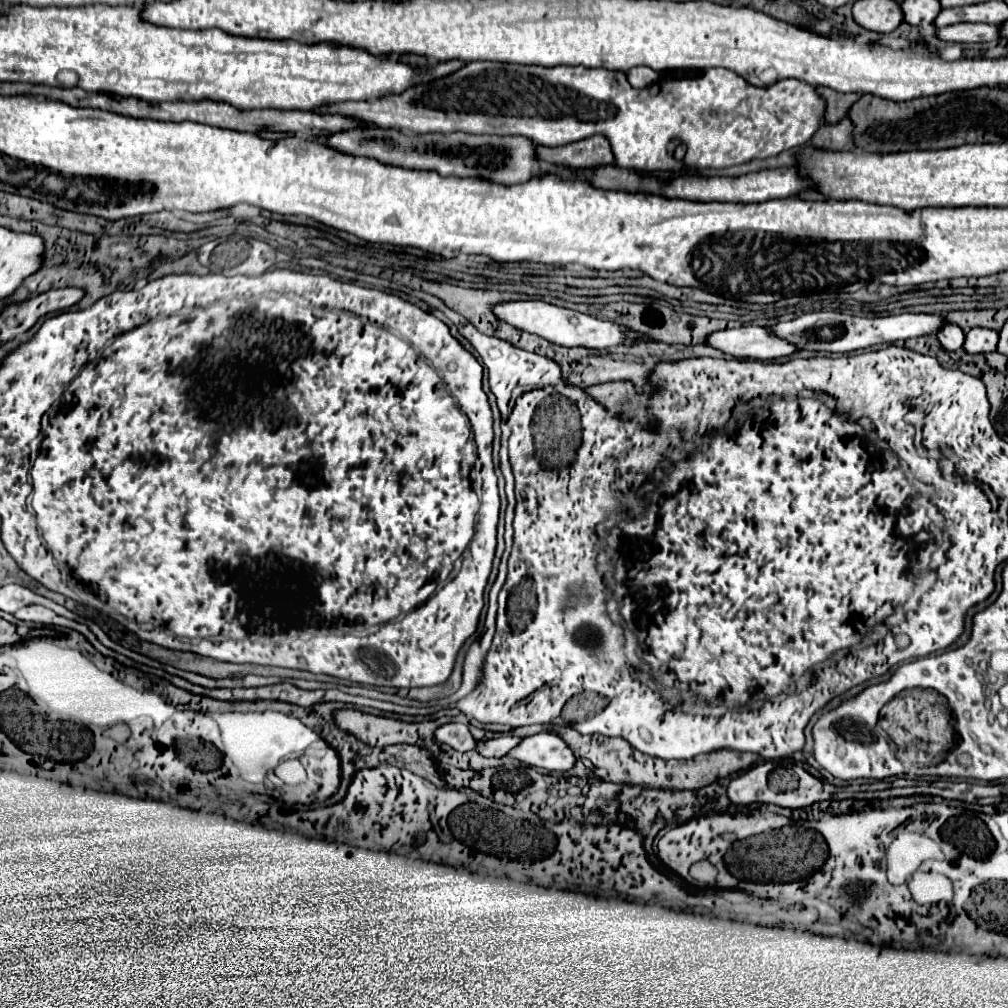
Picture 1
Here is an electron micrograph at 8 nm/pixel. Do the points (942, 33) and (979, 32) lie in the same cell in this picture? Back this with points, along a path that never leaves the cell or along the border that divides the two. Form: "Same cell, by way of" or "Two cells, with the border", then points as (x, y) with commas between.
Same cell, by way of (961, 34)

